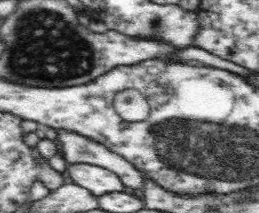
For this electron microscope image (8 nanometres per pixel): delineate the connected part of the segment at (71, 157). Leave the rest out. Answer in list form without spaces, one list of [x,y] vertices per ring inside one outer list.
[[[57,131],[58,140],[61,142],[61,149],[63,149],[63,158],[68,164],[89,163],[95,166],[104,167],[109,171],[119,175],[125,187],[134,189],[135,194],[139,189],[143,189],[145,179],[143,175],[129,163],[125,158],[119,154],[101,147],[101,144],[90,141],[90,139],[83,138],[77,134],[64,133],[64,131]]]

